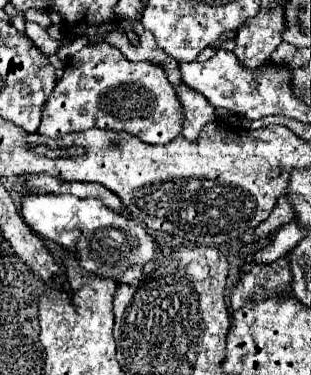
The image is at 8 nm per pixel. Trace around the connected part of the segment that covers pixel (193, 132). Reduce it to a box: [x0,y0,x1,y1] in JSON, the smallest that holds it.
[175,85,217,141]

